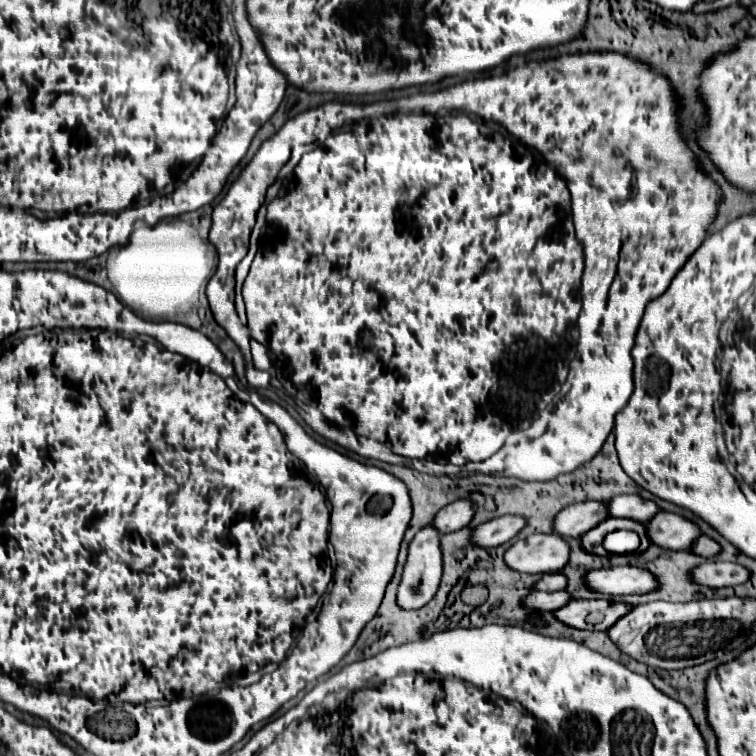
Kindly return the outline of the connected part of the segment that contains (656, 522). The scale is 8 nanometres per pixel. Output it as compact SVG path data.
M658 512L656 518L648 522L648 536L652 544L668 550L690 550L700 534L702 530L698 524L672 512Z

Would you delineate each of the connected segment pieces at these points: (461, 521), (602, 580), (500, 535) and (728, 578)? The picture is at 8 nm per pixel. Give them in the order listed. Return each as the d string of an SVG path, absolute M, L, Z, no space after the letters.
M458 498L440 510L432 524L436 524L436 528L440 528L442 534L448 534L448 532L468 526L472 522L474 514L476 514L474 502L468 498Z
M616 566L588 572L590 588L604 594L648 594L660 586L656 574L638 566Z
M506 514L494 520L488 520L480 526L476 526L476 532L472 534L472 540L480 546L500 546L506 544L508 540L516 538L518 532L526 526L526 518L516 516L516 514Z
M710 560L710 562L702 564L692 574L694 574L696 582L712 586L712 588L744 584L750 578L748 568L744 568L736 562L716 562L716 560Z

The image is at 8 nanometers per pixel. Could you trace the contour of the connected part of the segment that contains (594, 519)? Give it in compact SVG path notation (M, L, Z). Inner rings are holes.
M602 500L570 504L562 512L558 512L558 516L554 520L554 530L560 532L562 536L576 538L576 536L582 536L588 530L592 530L596 524L600 524L608 516L610 516L608 502L602 502Z

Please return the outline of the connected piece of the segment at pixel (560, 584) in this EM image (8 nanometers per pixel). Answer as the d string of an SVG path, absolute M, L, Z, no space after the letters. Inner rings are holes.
M552 572L552 574L544 574L542 580L536 582L536 590L564 590L568 586L568 578L562 572Z

